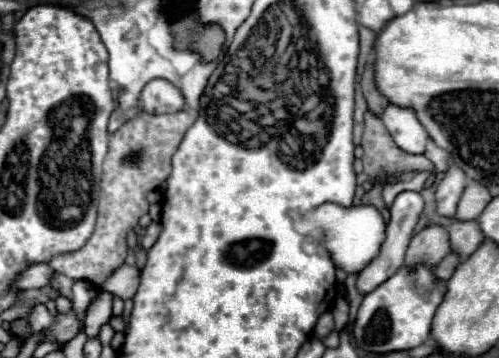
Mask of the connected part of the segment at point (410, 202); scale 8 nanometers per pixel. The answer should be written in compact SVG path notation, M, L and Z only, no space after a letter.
M401 192L395 198L395 202L391 206L391 220L387 224L387 238L385 238L379 254L369 262L369 266L365 270L359 272L359 280L357 280L359 292L367 294L367 292L375 290L379 284L383 284L387 278L391 278L403 266L403 256L405 256L405 250L407 250L409 240L413 236L413 228L419 220L421 210L423 210L423 198L419 192Z

